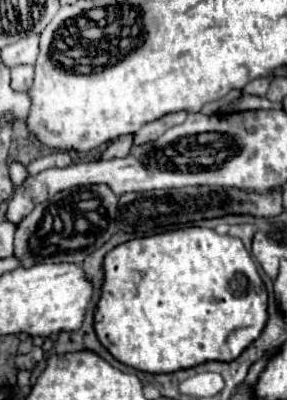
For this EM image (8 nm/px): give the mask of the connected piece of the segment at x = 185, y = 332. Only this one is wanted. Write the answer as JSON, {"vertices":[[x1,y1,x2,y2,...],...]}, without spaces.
{"vertices":[[190,226,190,228,180,228,180,230,172,230,172,232,162,232,156,236,144,236,144,238,132,238,116,248,112,248,106,256,104,256,104,280,102,280,102,294,100,300,96,304,94,310,94,330,98,340,102,342,102,346,122,364,132,366,136,370,142,372,150,372,150,374,166,374,166,372,176,372,176,370,184,370,184,368,192,368,198,366,202,362,208,360,220,360,220,362,230,362,236,360,240,356,240,352,250,346,262,332,266,320,268,320,268,292,266,286,258,274,258,268,254,264,254,260,250,258,248,250,244,248,240,238,234,236,220,236,210,228,198,228,198,226]]}

